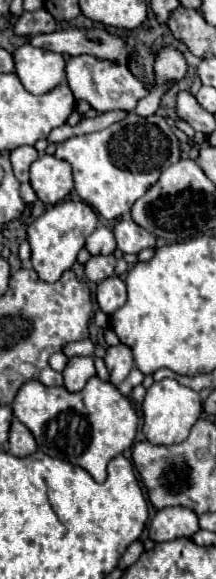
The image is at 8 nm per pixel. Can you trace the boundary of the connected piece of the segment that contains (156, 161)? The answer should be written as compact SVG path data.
M128 114L124 120L108 126L100 132L76 136L76 138L70 138L70 140L58 144L54 156L60 160L66 160L72 166L74 188L76 188L78 196L106 220L118 220L122 214L130 212L130 206L142 194L146 194L146 190L158 180L162 170L166 170L170 164L180 160L180 146L178 146L178 138L174 136L172 128L166 124L166 120L162 116L154 114L154 116L142 118L136 114Z

